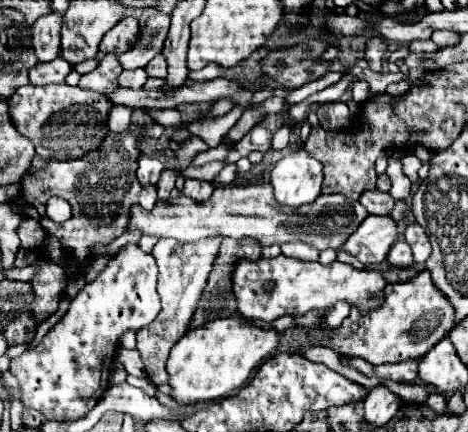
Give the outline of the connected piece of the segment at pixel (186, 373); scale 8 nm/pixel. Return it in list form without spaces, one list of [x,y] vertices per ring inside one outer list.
[[[234,314],[234,316],[228,316],[228,318],[216,318],[216,320],[210,320],[206,322],[204,326],[198,326],[198,328],[192,328],[188,330],[174,346],[172,346],[172,352],[170,352],[170,358],[168,358],[168,384],[172,386],[172,396],[182,402],[182,404],[196,404],[200,400],[216,400],[216,398],[222,398],[222,396],[230,396],[234,394],[250,376],[250,372],[266,358],[270,356],[276,348],[278,348],[278,342],[280,342],[280,334],[278,330],[274,328],[260,328],[256,324],[250,324],[244,316],[240,314]]]

